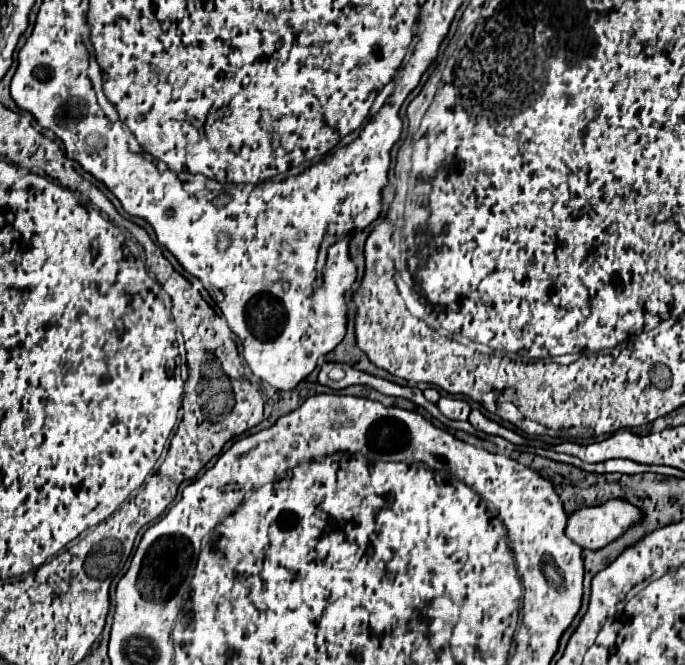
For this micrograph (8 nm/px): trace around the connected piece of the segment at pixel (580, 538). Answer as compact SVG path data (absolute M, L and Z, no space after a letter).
M607 501L599 507L585 507L575 511L567 523L567 537L571 537L583 549L601 549L621 537L625 527L625 503Z

